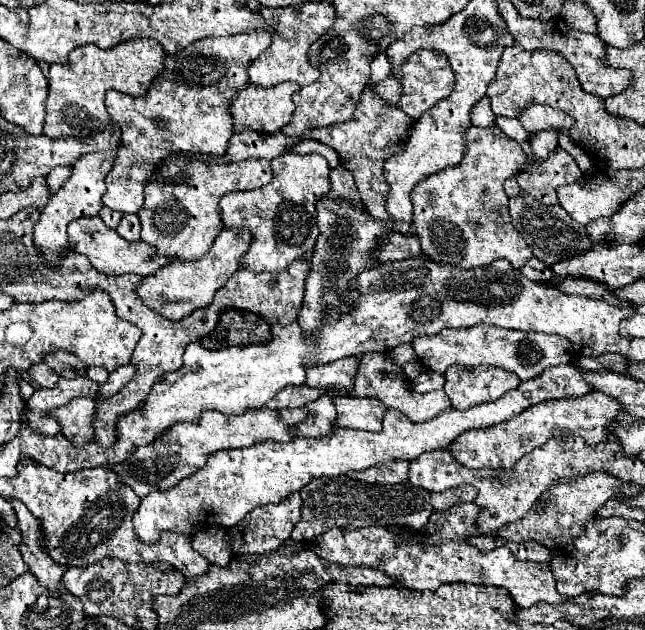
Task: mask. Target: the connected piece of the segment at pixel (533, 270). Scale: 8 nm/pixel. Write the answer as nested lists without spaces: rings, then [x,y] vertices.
[[[531,258],[531,260],[521,268],[521,272],[523,272],[529,280],[535,280],[535,282],[547,282],[547,280],[553,278],[551,268],[545,266],[543,262],[535,260],[535,258]]]

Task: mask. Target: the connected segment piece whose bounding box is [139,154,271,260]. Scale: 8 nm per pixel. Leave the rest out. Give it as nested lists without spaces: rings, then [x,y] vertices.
[[[173,154],[161,168],[155,170],[155,180],[147,182],[145,186],[145,204],[139,210],[141,220],[141,240],[155,246],[157,254],[161,256],[177,256],[179,260],[195,260],[201,258],[213,244],[215,236],[223,230],[219,218],[219,200],[237,190],[255,190],[265,186],[271,180],[271,164],[263,158],[243,160],[239,164],[221,164],[221,166],[207,166],[197,160],[195,154]]]

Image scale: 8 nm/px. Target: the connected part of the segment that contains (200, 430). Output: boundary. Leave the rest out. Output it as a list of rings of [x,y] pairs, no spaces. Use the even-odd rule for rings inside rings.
[[[253,408],[253,412],[243,412],[239,416],[225,416],[221,412],[203,412],[199,424],[175,424],[163,438],[157,438],[153,444],[137,448],[127,462],[113,466],[113,472],[121,476],[121,482],[135,490],[137,496],[145,498],[149,492],[163,492],[173,488],[185,476],[191,476],[207,464],[209,454],[229,448],[249,448],[257,442],[289,442],[295,438],[291,430],[307,418],[307,408],[285,408],[269,410]]]

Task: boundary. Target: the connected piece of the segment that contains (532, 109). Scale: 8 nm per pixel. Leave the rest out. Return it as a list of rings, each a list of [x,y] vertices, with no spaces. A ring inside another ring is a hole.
[[[533,104],[527,110],[523,110],[523,114],[519,116],[519,122],[531,134],[535,134],[539,130],[547,130],[547,128],[565,130],[565,134],[567,134],[569,128],[573,126],[573,120],[565,112],[553,110],[551,106],[541,106],[541,104]]]

